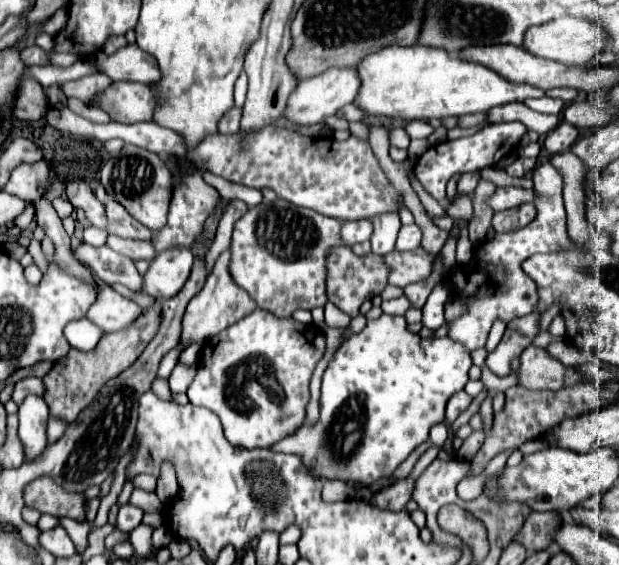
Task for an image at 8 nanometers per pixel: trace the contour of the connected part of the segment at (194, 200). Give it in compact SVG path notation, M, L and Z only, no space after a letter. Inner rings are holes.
M186 171L186 175L180 175L180 179L174 179L174 181L178 181L178 183L174 183L176 187L174 187L174 197L172 197L170 211L168 211L168 223L162 231L152 235L156 253L160 253L162 249L168 251L174 247L192 247L196 237L202 233L206 217L210 215L210 211L214 209L214 205L218 201L218 191L212 185L204 183L202 175L198 175L198 173Z

